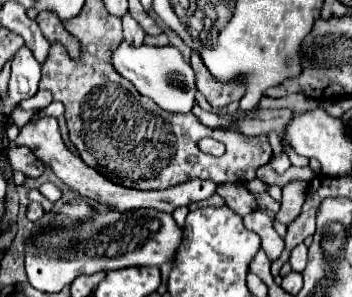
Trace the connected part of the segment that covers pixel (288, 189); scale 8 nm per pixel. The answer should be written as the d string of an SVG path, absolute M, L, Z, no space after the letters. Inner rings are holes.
M289 182L287 186L283 186L281 210L275 214L275 220L289 226L297 218L305 202L305 192L307 192L307 182Z

